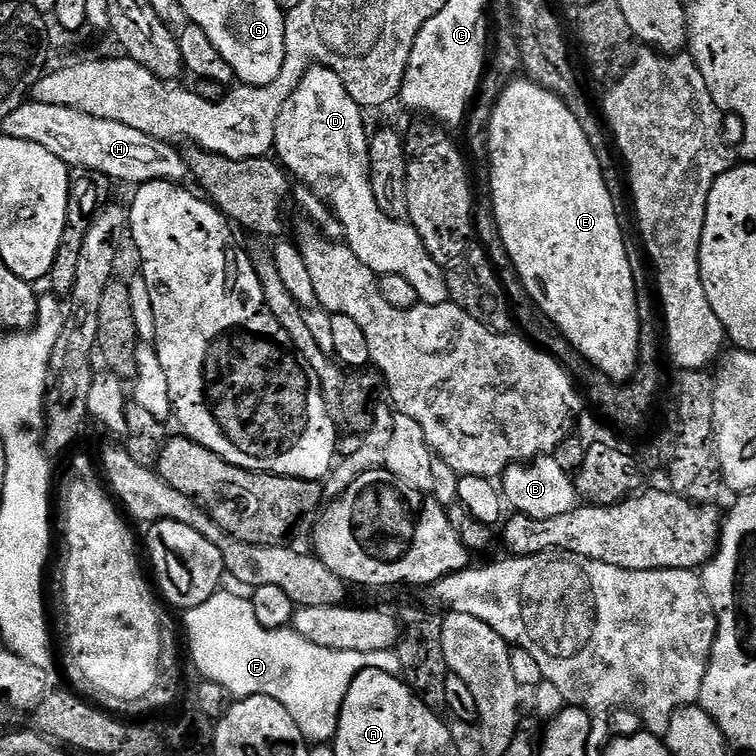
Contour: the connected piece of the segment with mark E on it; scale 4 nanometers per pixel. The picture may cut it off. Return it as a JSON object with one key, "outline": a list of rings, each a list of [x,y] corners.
{"outline":[[[516,78],[505,83],[492,107],[492,117],[486,129],[488,140],[488,188],[492,198],[492,209],[498,222],[498,230],[502,234],[502,242],[506,246],[512,265],[516,267],[516,275],[520,284],[534,298],[534,302],[550,319],[552,324],[564,335],[581,354],[588,359],[602,374],[617,382],[631,380],[636,372],[636,365],[640,363],[640,315],[636,294],[636,276],[632,273],[632,260],[628,257],[628,248],[624,245],[624,232],[620,229],[620,216],[616,213],[616,204],[612,201],[612,192],[604,181],[606,169],[601,166],[598,154],[594,154],[594,146],[590,146],[590,138],[586,138],[586,130],[578,126],[578,118],[566,105],[561,97],[553,92],[547,92],[541,84],[535,84],[527,78]]]}

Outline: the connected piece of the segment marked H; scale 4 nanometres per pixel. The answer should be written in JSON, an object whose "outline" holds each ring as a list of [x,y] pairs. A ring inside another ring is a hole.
{"outline":[[[32,100],[18,106],[18,110],[6,118],[2,132],[10,138],[22,138],[38,142],[38,146],[46,146],[46,150],[50,150],[50,154],[57,156],[69,169],[106,176],[113,182],[121,180],[124,184],[139,186],[151,180],[184,182],[189,179],[188,167],[175,143],[142,134],[142,130],[122,126],[122,122],[82,114],[82,110],[77,108]]]}

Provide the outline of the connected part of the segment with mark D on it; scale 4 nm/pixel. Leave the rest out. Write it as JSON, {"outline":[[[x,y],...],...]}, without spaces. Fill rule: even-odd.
{"outline":[[[313,66],[300,76],[298,86],[290,98],[282,106],[282,110],[276,119],[276,130],[274,133],[274,156],[282,165],[289,177],[296,176],[301,185],[307,185],[312,190],[320,188],[332,188],[326,194],[327,203],[332,211],[336,213],[344,227],[344,237],[350,250],[358,254],[358,259],[370,270],[376,273],[377,277],[386,274],[399,274],[414,286],[414,294],[418,294],[422,304],[446,304],[449,303],[448,277],[445,269],[422,246],[422,238],[409,224],[407,219],[396,219],[388,217],[378,206],[374,198],[374,191],[370,186],[368,177],[368,144],[370,132],[364,129],[364,116],[361,106],[350,98],[350,90],[342,86],[342,78],[334,74],[332,68]]]}

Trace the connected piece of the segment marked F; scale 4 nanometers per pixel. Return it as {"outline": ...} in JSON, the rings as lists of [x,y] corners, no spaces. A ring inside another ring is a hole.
{"outline":[[[217,590],[202,606],[183,613],[182,628],[188,631],[188,652],[193,666],[207,683],[225,688],[229,697],[265,696],[282,702],[309,742],[328,744],[335,740],[342,702],[359,672],[367,668],[393,674],[401,671],[395,651],[358,654],[326,650],[326,646],[306,642],[291,627],[276,632],[266,630],[254,615],[251,599],[243,600],[224,591]]]}

